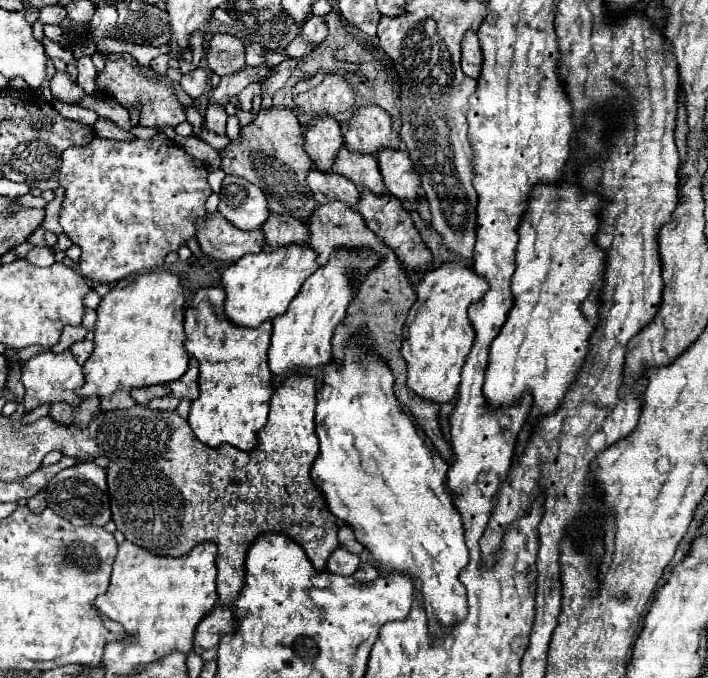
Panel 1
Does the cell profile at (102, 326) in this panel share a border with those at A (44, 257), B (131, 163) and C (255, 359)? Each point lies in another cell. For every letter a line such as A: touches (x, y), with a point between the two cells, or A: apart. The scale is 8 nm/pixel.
A: apart
B: touches (136, 272)
C: touches (185, 331)

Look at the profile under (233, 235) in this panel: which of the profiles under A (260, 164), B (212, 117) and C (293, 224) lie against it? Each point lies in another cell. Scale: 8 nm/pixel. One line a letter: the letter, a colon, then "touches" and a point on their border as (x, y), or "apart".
A: apart
B: apart
C: touches (263, 238)

